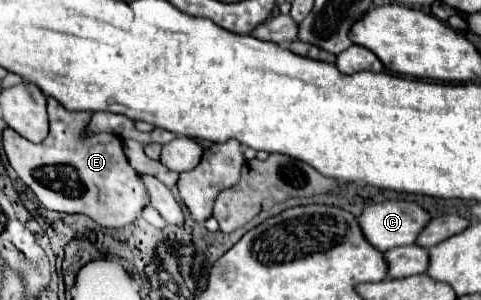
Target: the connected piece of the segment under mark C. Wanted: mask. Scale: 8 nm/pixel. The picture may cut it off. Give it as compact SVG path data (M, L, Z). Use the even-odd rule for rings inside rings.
M387 200L387 202L371 204L359 216L359 224L365 238L369 238L369 242L381 252L387 252L397 246L415 244L419 232L429 224L429 220L431 220L431 214L413 200Z

